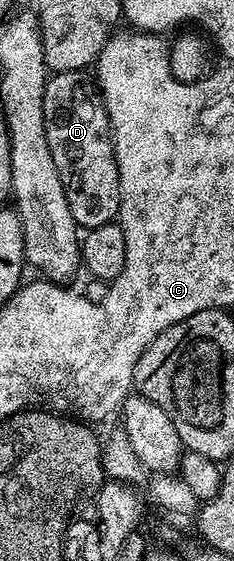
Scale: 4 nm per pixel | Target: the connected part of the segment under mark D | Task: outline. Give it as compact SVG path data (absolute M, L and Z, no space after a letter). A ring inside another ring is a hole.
M77 69L55 73L49 78L44 131L74 221L83 230L111 224L117 218L122 198L120 175L108 111L89 72Z

